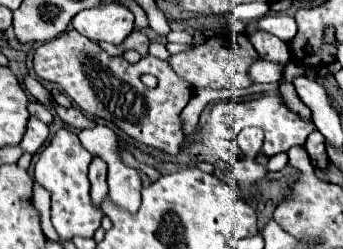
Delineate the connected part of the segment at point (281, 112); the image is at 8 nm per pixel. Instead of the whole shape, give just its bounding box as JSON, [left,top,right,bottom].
[209,93,317,163]

